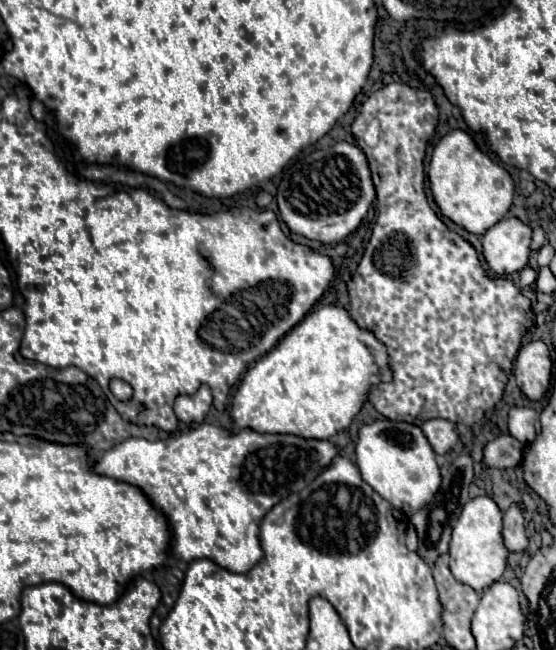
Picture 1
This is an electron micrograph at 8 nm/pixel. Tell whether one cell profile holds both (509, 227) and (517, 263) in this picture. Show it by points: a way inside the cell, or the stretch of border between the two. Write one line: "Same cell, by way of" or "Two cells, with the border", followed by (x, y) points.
Same cell, by way of (514, 242), (511, 263)

